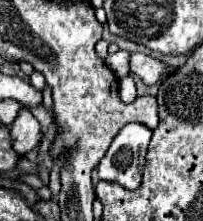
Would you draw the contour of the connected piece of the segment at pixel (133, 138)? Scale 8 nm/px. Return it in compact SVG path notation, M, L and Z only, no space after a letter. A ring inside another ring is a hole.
M126 124L112 140L106 156L98 164L102 180L118 182L128 190L136 190L142 180L144 156L152 130L142 124Z

